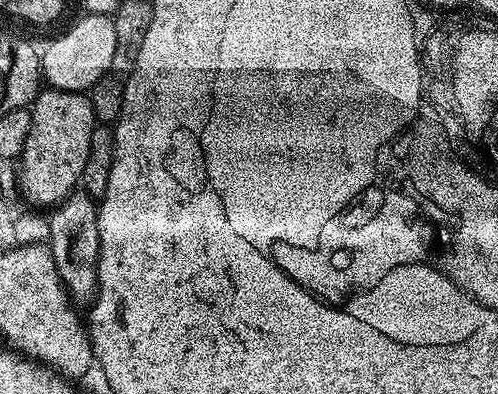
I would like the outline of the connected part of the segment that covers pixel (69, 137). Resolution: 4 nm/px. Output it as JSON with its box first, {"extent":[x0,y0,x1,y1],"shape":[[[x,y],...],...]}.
{"extent":[20,87,96,207],"shape":[[[46,87],[39,92],[30,109],[30,130],[24,143],[24,151],[20,158],[22,164],[22,193],[29,204],[34,207],[47,205],[53,207],[75,192],[76,186],[82,180],[84,163],[88,163],[88,147],[92,143],[92,131],[96,128],[94,108],[85,92],[73,93],[53,87]]]}

